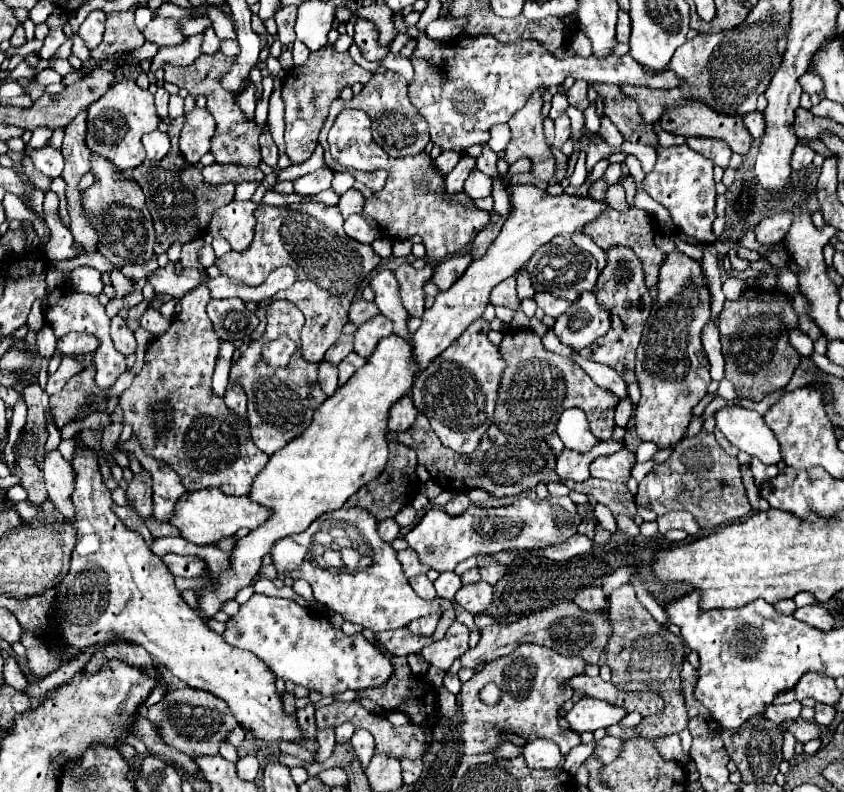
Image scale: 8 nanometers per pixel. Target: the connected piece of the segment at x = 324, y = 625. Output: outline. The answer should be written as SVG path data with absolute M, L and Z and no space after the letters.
M254 594L246 604L242 604L240 614L228 620L222 636L230 646L256 654L266 662L276 678L292 680L294 684L316 690L322 696L334 696L344 690L374 688L384 684L394 672L390 658L362 634L346 636L340 628L334 628L326 616L318 616L308 608L304 610L286 598Z

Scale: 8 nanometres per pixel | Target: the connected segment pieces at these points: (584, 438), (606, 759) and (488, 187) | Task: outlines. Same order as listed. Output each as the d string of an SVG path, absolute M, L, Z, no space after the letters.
M568 408L562 412L556 428L560 440L566 448L576 452L588 452L598 440L588 428L586 414L580 408Z
M606 736L598 742L594 756L598 756L604 764L610 764L612 760L616 760L620 756L624 740L622 738L614 738L614 736Z
M474 170L474 172L468 176L466 184L464 184L464 192L466 192L472 200L490 196L490 194L492 194L492 180L490 180L490 176L482 174L480 170Z

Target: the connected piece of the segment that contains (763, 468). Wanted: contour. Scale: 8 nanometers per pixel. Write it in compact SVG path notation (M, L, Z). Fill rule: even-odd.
M752 458L752 464L750 464L750 470L754 474L754 482L756 482L758 488L760 488L760 484L778 476L778 466L766 466L766 464L762 464L760 460L754 460L754 458Z

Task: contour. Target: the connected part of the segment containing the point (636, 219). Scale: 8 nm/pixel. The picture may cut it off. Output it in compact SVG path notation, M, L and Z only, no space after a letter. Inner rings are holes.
M610 206L600 214L600 218L592 220L592 224L586 224L582 228L582 232L586 236L590 236L602 250L610 250L614 246L624 246L624 248L634 248L636 256L640 258L642 262L642 268L644 268L644 282L648 284L648 290L652 290L656 286L656 280L658 280L658 270L660 270L660 264L664 260L664 252L654 244L654 232L656 230L656 224L654 224L654 218L646 212L646 210L640 210L636 206L630 206L626 212L616 212L612 210Z

